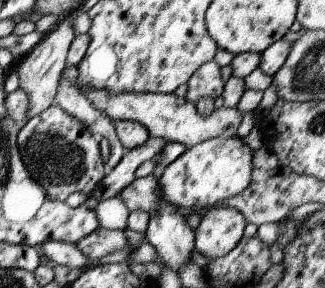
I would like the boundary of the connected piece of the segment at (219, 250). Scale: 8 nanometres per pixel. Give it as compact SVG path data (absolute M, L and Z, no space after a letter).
M215 206L214 208L210 208L209 212L202 217L200 224L194 226L195 250L212 261L223 258L242 240L246 226L247 223L244 216L238 210L231 207Z

